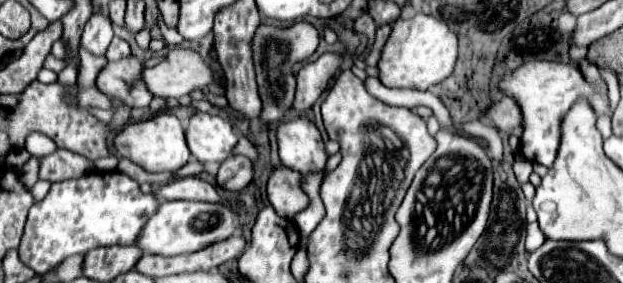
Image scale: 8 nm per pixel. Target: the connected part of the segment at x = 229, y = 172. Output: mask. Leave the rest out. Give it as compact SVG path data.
M233 155L220 166L216 180L229 191L241 191L253 181L253 163L249 157Z

